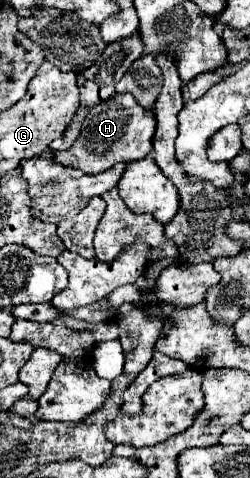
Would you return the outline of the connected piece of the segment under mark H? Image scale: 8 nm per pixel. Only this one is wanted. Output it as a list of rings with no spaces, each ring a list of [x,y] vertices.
[[[114,94],[88,112],[88,116],[82,120],[80,136],[76,138],[72,148],[62,152],[50,150],[50,154],[56,164],[78,168],[92,176],[110,170],[116,162],[134,162],[136,158],[144,158],[152,150],[154,128],[156,124],[152,110],[138,106],[134,96],[130,94]]]

